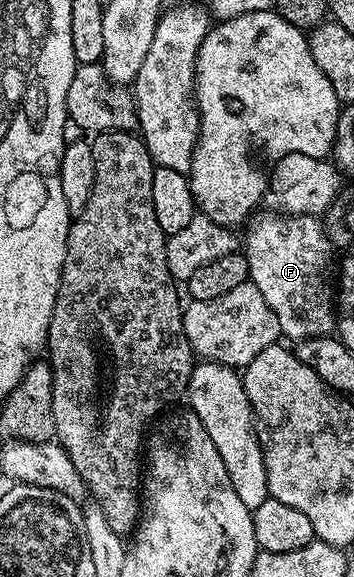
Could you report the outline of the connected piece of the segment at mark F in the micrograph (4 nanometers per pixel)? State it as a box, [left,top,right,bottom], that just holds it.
[244,211,336,341]

